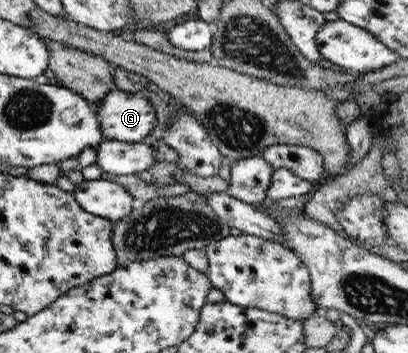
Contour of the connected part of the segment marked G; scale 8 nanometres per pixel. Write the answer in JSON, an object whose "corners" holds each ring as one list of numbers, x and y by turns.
{"corners":[[114,88,107,91,100,104,94,105,103,138,118,142,142,142,156,127,152,103,141,93]]}

